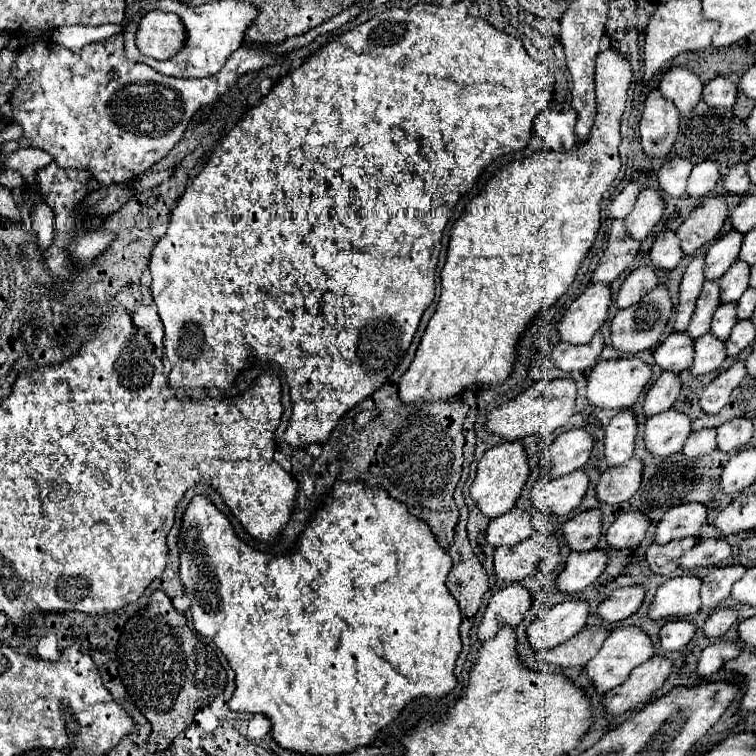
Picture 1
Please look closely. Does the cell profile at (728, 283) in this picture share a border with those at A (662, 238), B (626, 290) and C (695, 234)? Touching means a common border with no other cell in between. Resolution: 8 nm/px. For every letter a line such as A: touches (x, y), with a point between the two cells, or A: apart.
A: apart
B: apart
C: apart

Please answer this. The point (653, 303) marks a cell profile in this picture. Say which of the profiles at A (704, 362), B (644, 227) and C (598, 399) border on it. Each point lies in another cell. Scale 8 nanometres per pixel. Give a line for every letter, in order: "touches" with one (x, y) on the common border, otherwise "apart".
A: apart
B: apart
C: touches (631, 355)

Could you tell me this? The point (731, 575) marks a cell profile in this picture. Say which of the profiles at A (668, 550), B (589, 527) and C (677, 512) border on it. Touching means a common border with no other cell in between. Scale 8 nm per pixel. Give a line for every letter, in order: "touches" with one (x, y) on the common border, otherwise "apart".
A: apart
B: apart
C: apart

